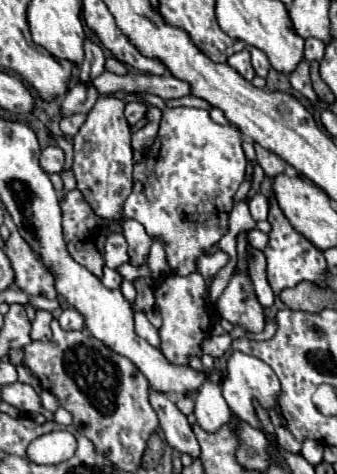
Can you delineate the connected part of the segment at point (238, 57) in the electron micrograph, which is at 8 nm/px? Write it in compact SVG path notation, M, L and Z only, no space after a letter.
M241 50L237 54L233 54L227 64L231 68L235 68L245 80L253 80L255 78L255 72L253 72L253 64L251 64L251 56L249 56L249 50Z

